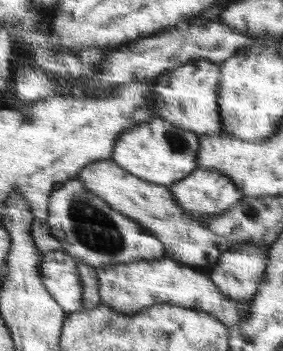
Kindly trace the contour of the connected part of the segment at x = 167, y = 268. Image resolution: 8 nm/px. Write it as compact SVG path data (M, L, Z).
M163 257L160 260L136 261L131 264L97 267L101 304L109 306L126 316L136 314L143 308L155 304L173 304L187 309L200 309L217 318L227 329L233 328L248 317L249 302L231 300L211 281L211 278L198 272L195 267L186 266L174 259Z

